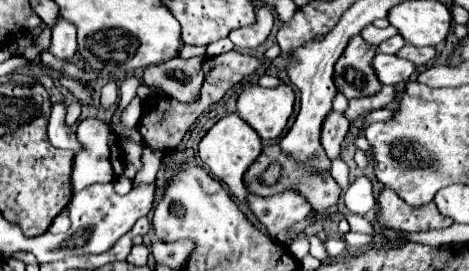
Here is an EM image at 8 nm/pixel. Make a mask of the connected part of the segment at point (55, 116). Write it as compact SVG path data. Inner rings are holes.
M54 103L52 105L52 117L48 123L50 143L58 149L68 149L72 153L78 153L82 149L82 143L76 139L72 129L66 125L64 115L66 115L66 107L62 103Z

